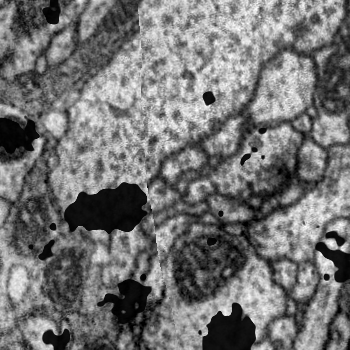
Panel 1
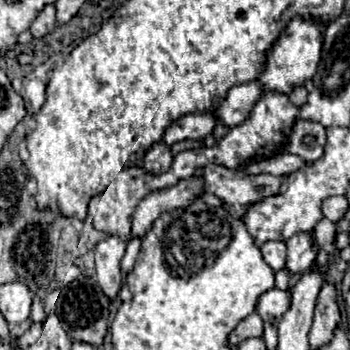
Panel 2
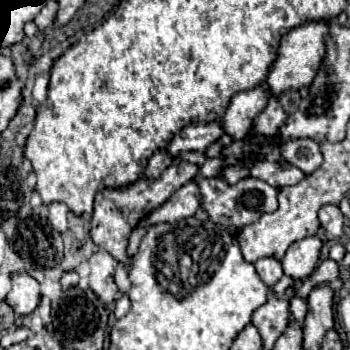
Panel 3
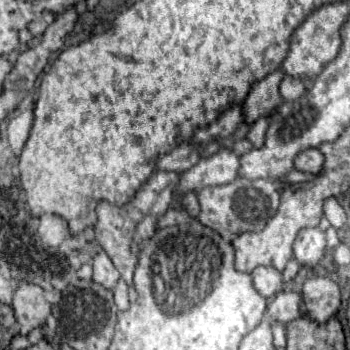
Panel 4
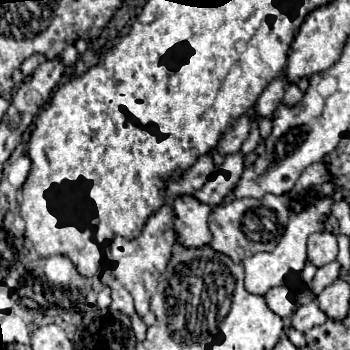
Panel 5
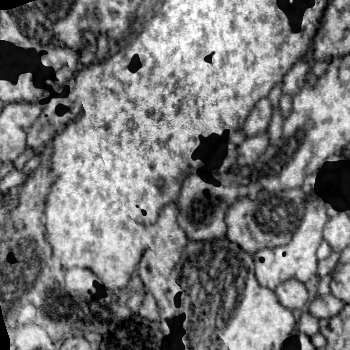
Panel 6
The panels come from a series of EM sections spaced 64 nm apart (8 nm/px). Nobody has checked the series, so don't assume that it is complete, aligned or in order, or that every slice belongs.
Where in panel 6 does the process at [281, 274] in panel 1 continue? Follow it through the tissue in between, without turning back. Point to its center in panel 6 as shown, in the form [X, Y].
[292, 295]

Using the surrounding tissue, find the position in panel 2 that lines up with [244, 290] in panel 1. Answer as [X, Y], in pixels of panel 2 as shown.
[232, 264]

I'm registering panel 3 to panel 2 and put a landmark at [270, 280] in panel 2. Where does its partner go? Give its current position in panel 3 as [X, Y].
[264, 292]

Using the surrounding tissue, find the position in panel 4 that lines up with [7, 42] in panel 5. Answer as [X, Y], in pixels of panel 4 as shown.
[15, 4]

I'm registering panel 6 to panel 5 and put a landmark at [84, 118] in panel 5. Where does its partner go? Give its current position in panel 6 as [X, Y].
[103, 101]

